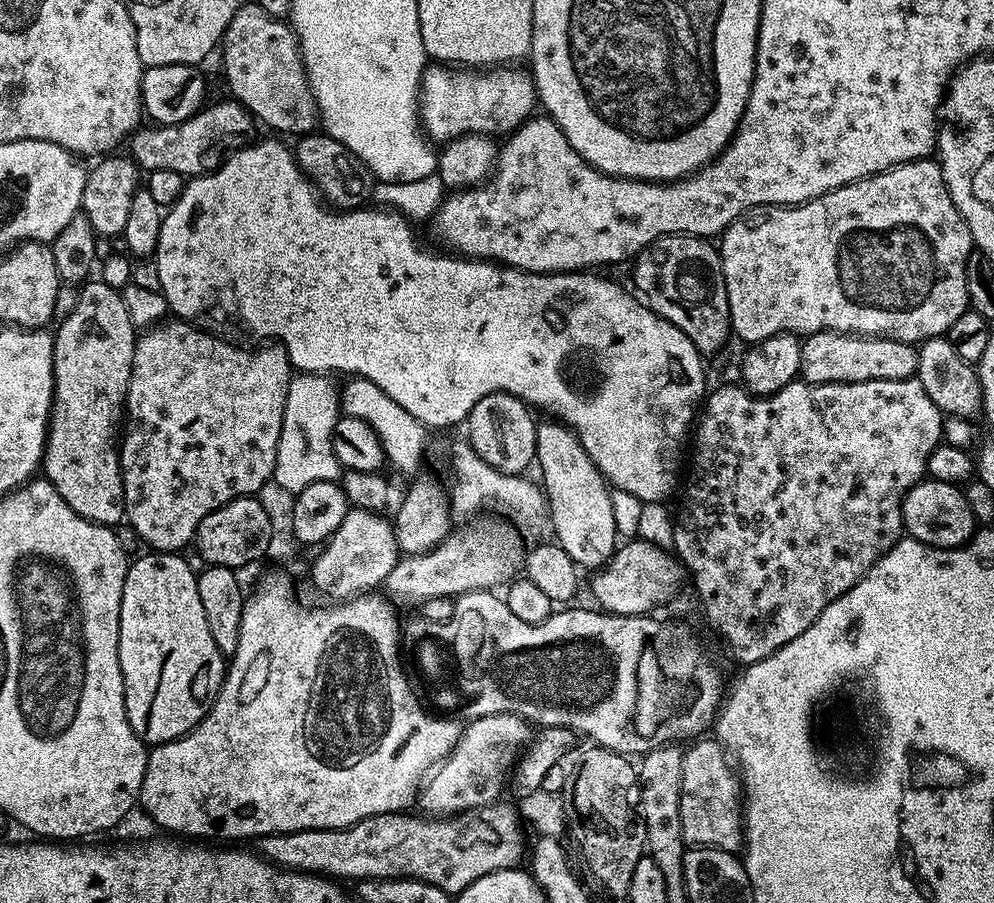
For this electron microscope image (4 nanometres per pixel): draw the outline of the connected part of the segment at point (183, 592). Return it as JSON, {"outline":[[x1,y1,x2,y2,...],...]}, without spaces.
{"outline":[[156,552,144,556,141,560,133,559,128,566,126,582,122,590,122,602,120,603,120,645,118,646,118,658,120,659,120,673,124,679,124,705,128,721,137,736,144,741,145,745,155,746,164,744,167,740,179,740,191,732,201,720,204,719,212,703,216,701,216,696,220,692,220,686,224,682,226,675,226,658,218,650,214,642,214,634,210,634,210,622,206,622,206,610,202,610,202,598,198,598,198,586,196,585,197,573,192,572,192,568,180,557,180,554,171,552]]}

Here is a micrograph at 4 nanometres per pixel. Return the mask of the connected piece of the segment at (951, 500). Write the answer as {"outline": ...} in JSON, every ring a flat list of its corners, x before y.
{"outline":[[925,478,904,496,900,509,904,515,904,532,911,539,921,540,935,548,958,548,968,543,977,527,972,508,955,484]]}

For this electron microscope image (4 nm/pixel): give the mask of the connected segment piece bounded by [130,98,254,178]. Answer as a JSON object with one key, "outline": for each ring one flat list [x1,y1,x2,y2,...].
{"outline":[[227,98,221,104,210,108,203,107,195,116,183,120,175,126,141,127,130,136,132,152,130,156,141,169,146,168,149,173,158,170,176,171,183,178,195,178,205,175,204,163,208,155,215,150,216,144,232,144,240,140,254,125,254,117,239,100]]}

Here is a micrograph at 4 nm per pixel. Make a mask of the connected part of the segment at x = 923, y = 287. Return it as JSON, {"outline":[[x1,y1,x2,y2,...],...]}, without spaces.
{"outline":[[932,158,897,164,895,168,889,168,887,172,878,172,874,176,867,176,864,180,843,184,832,192,807,200,805,204,753,208,724,229,718,240,718,251,726,282,732,332,740,335,748,346,759,344,761,340,778,336,782,332,793,334,847,332,866,336,885,336,887,340,897,340,903,344,916,346,923,341,943,337,948,328,954,326,957,318,970,308,966,270,970,267,968,255,974,252,972,232,968,229,962,214,956,209,952,195,948,193,943,170]]}

